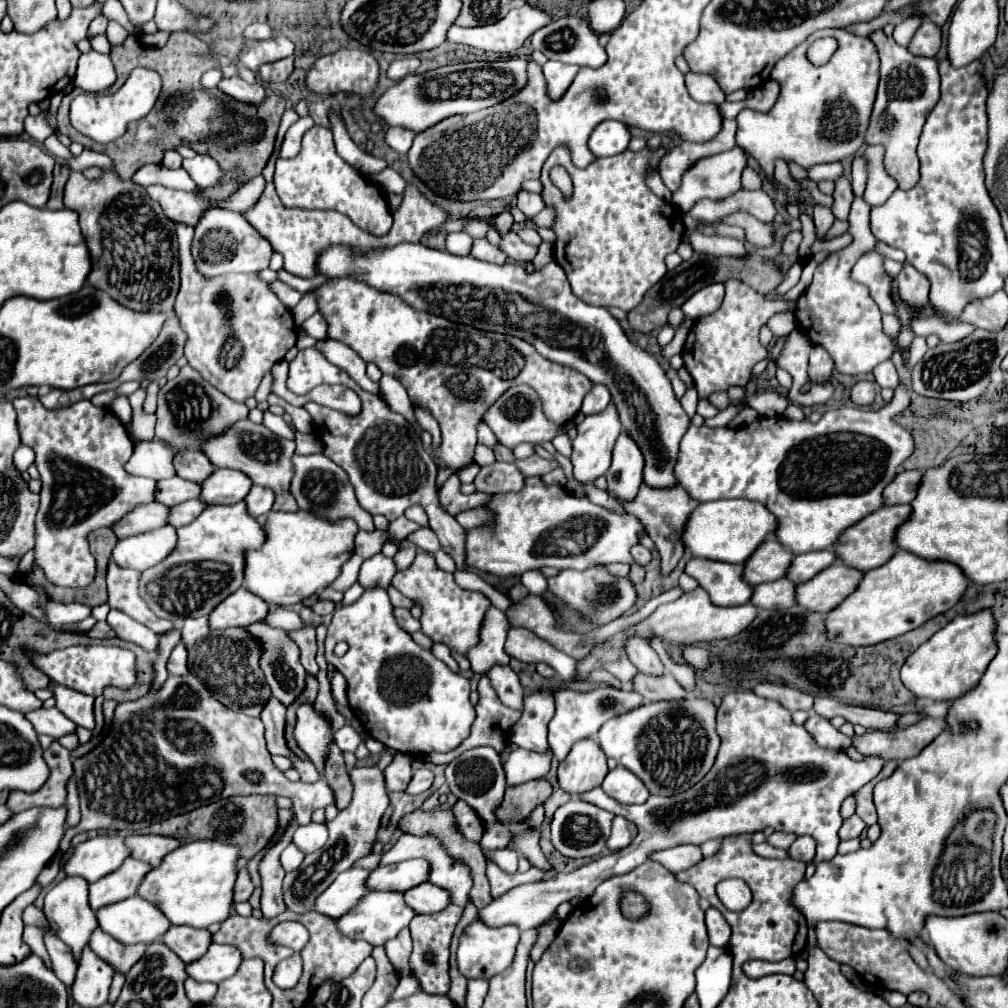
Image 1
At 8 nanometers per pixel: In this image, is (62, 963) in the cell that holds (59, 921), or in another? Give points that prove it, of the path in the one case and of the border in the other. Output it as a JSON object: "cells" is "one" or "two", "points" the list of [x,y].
{"cells":"two","points":[[49,928],[52,931],[54,931],[54,933],[57,935],[57,938],[60,938],[71,949],[71,952],[73,953],[75,960],[78,961]]}

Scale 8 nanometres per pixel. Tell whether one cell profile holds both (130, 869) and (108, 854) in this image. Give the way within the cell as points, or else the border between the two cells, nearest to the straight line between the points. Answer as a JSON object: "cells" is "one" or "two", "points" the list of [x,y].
{"cells":"two","points":[[88,883],[98,882],[107,874],[113,873],[115,870],[120,869],[121,864],[123,864],[123,862],[128,857],[130,857]]}

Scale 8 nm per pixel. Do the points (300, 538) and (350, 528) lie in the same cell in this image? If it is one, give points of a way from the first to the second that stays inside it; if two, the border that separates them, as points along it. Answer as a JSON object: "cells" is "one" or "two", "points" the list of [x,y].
{"cells":"one","points":[[327,545]]}

